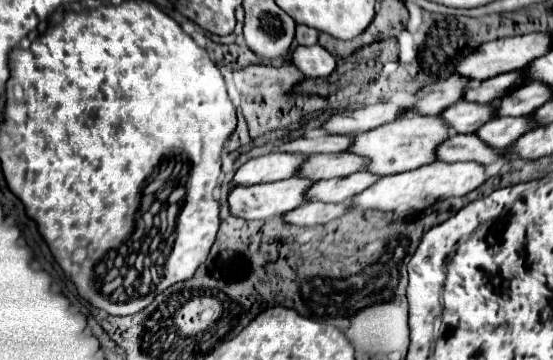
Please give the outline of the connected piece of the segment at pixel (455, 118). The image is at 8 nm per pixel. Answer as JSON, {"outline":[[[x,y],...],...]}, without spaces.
{"outline":[[[458,102],[456,106],[450,106],[442,112],[444,120],[460,134],[472,134],[482,124],[492,120],[496,116],[496,102],[480,104],[480,102]]]}

